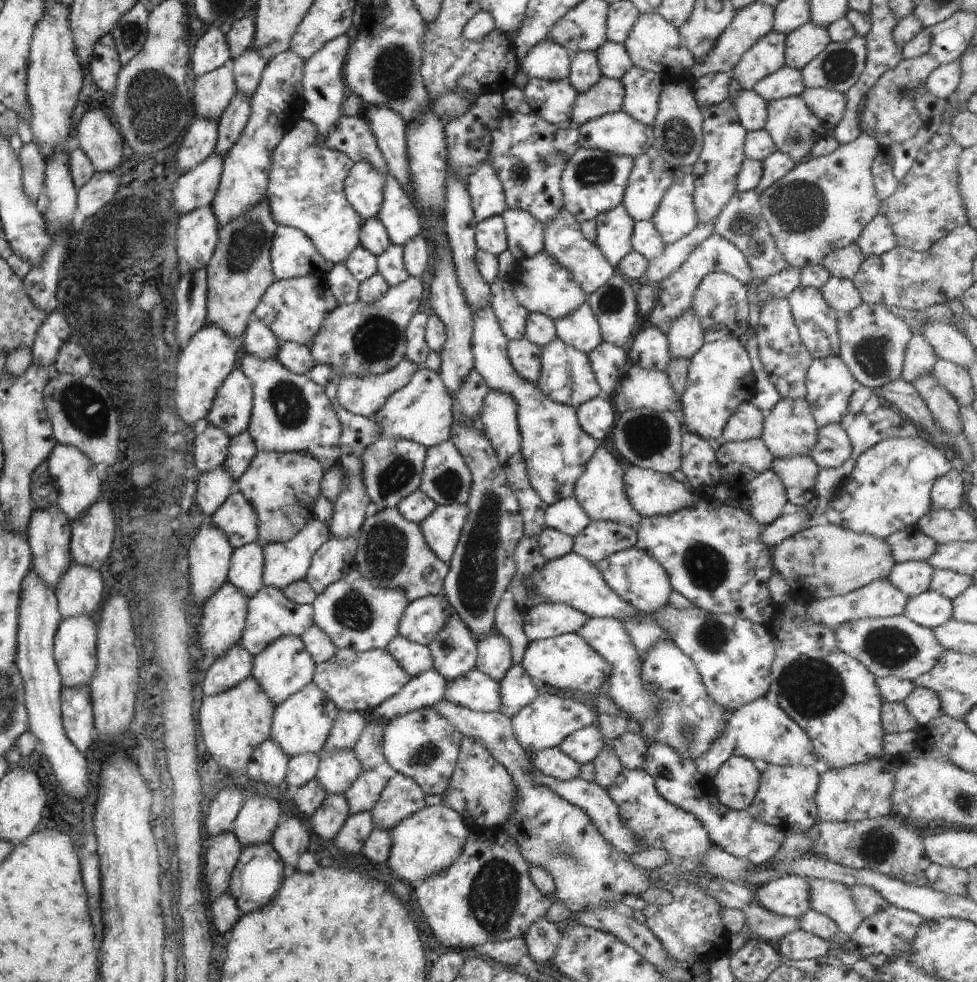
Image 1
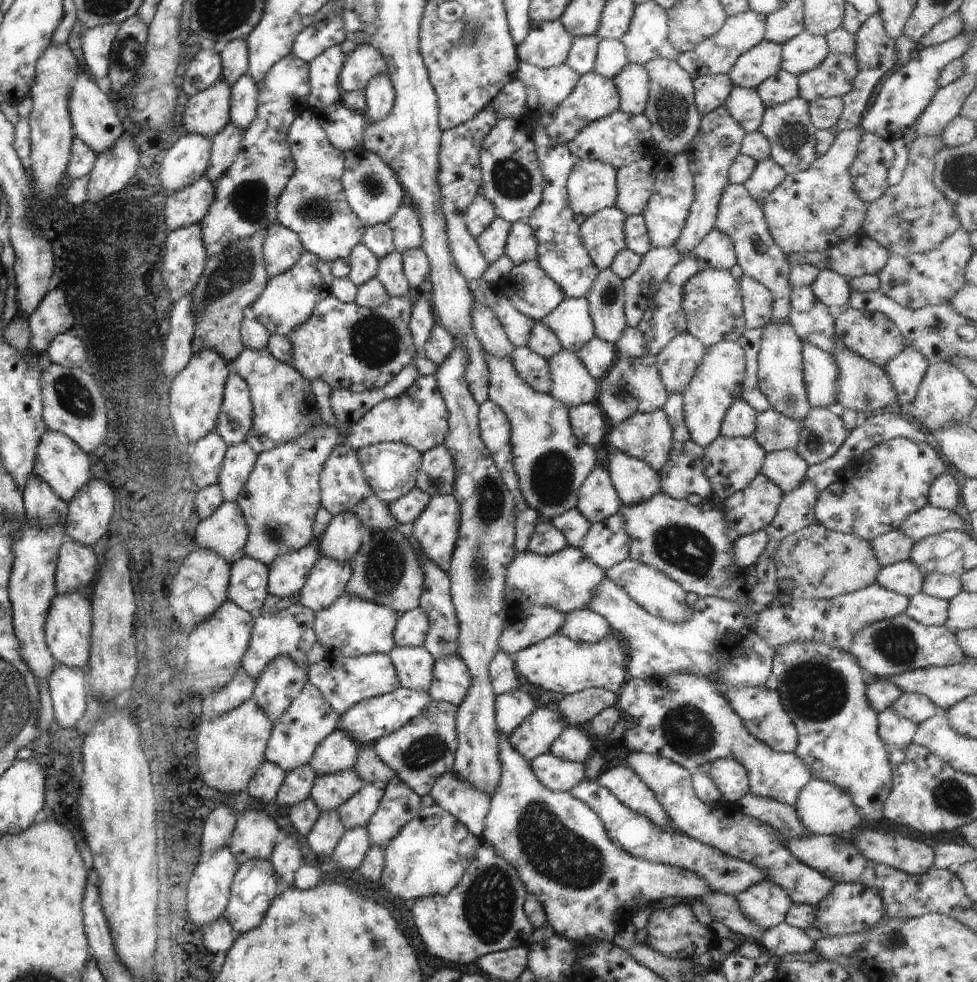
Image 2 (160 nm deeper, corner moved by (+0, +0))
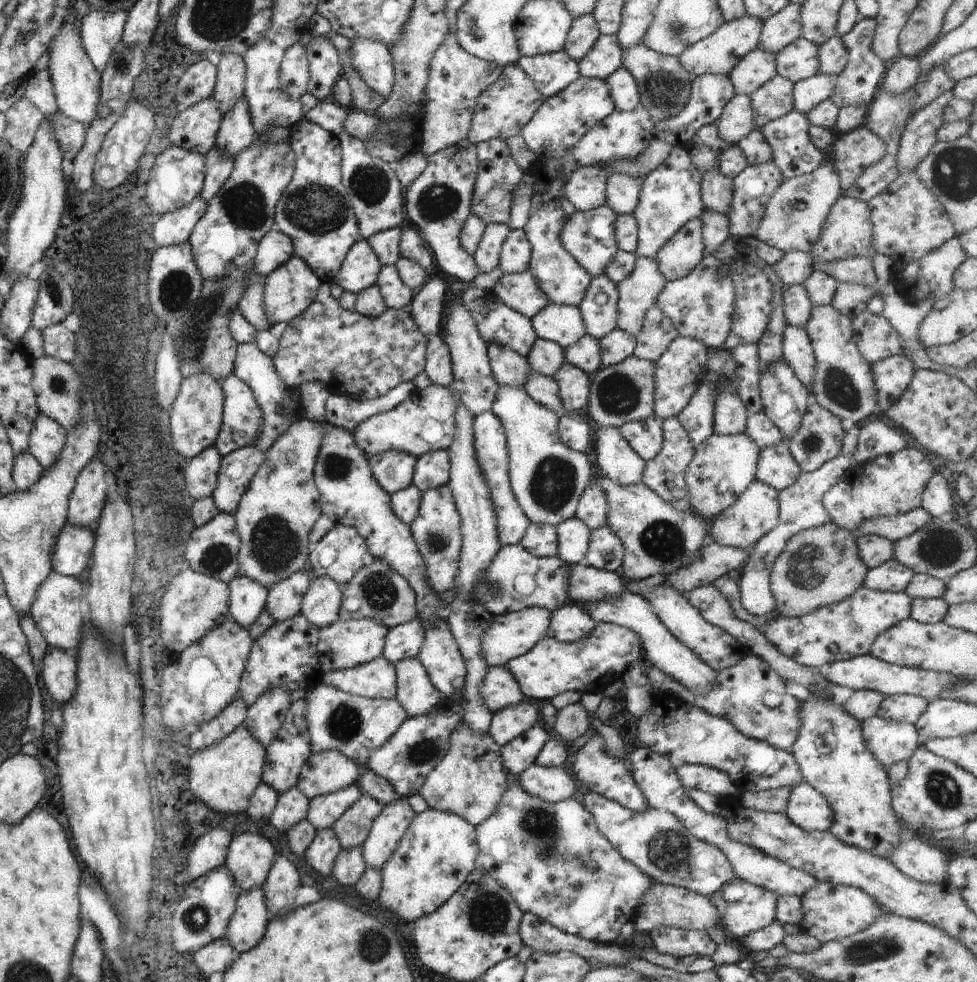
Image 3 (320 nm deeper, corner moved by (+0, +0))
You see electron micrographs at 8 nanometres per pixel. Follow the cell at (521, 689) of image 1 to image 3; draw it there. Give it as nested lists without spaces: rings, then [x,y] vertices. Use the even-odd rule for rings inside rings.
[[[523,700],[494,712],[486,733],[502,747],[539,722],[538,709],[529,700]]]

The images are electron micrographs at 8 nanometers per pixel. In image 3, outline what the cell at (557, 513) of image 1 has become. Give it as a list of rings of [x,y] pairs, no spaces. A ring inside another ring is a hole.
[[[579,519],[564,520],[556,524],[556,556],[565,564],[582,564],[587,552],[590,530]]]

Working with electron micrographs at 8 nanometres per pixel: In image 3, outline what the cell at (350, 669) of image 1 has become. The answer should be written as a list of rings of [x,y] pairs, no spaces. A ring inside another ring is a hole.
[[[379,656],[361,666],[321,673],[319,683],[368,699],[393,699],[396,695],[394,666]]]

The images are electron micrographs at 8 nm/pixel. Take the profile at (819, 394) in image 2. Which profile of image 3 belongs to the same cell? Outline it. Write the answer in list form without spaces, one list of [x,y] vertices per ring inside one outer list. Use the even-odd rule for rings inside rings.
[[[785,325],[781,335],[782,361],[791,369],[804,387],[810,385],[815,359],[806,332],[793,325]]]

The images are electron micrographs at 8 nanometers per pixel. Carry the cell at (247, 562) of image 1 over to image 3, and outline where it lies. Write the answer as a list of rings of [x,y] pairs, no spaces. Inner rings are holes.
[[[233,577],[228,582],[228,614],[247,630],[264,610],[267,589],[246,577]]]

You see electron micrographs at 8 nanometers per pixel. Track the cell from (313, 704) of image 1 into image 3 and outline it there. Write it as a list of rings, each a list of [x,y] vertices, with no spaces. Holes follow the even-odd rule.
[[[304,698],[293,702],[286,712],[284,721],[278,728],[275,738],[265,747],[261,783],[266,784],[278,794],[296,786],[296,780],[304,760],[310,755],[307,729],[304,726]]]

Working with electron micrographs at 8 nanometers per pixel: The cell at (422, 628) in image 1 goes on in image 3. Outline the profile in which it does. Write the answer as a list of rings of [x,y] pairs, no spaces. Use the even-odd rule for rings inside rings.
[[[418,618],[397,625],[386,632],[380,656],[394,665],[400,660],[413,658],[423,642],[423,629]]]

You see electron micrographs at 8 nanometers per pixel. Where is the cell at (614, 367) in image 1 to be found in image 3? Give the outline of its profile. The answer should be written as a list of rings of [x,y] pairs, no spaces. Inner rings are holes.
[[[587,334],[583,335],[575,344],[563,349],[565,363],[586,372],[589,376],[601,367],[599,343],[596,338]]]

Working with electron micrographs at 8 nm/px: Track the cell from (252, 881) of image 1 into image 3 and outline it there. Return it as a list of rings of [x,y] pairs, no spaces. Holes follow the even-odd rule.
[[[241,891],[226,928],[227,942],[239,954],[247,952],[261,940],[267,923],[263,891]]]

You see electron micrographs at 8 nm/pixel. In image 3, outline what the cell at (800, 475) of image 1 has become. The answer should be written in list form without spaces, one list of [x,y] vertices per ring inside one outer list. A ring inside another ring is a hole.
[[[783,444],[765,447],[758,452],[755,479],[775,490],[795,483],[800,471]]]

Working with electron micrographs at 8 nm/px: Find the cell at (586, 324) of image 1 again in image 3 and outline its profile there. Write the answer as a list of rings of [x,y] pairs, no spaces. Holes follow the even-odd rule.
[[[547,303],[529,320],[537,339],[554,342],[562,349],[586,334],[579,309],[571,305]]]

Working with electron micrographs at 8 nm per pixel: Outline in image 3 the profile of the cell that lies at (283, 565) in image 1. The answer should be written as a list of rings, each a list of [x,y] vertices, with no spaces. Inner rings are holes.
[[[308,568],[293,573],[268,588],[264,610],[275,621],[284,621],[299,614],[300,604],[312,574]]]

